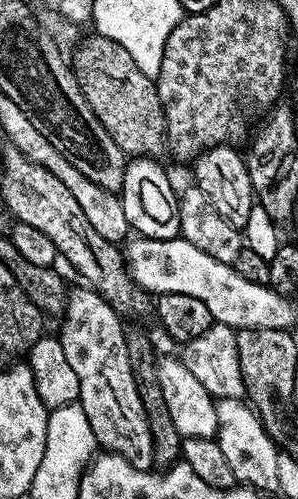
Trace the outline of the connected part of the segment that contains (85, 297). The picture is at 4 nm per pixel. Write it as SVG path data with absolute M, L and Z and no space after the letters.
M87 285L73 286L68 292L68 304L64 307L62 322L58 338L62 350L66 353L66 361L74 368L74 374L78 376L78 389L80 390L80 403L85 410L86 418L93 429L97 444L105 452L126 457L130 465L134 465L143 471L153 466L152 438L150 437L150 425L146 425L146 413L142 409L142 397L138 397L138 389L134 381L134 373L130 369L130 357L126 353L126 330L122 322L120 312L115 311L98 292L93 291Z

